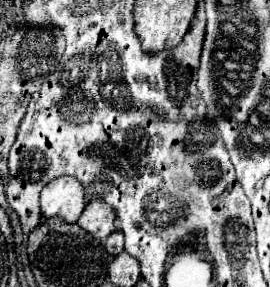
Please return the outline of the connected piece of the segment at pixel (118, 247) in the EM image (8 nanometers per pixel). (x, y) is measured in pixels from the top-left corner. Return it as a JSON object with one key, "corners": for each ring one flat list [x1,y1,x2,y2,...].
{"corners":[[112,232,112,234,108,236,104,248,106,248,106,252,112,254,112,256,120,254,120,252,124,250,124,234,122,234,122,232]]}

